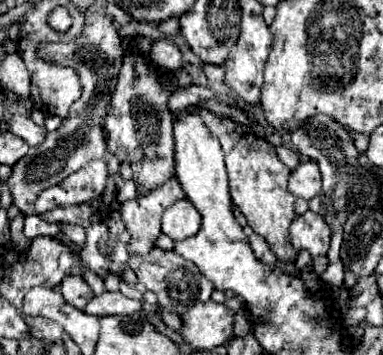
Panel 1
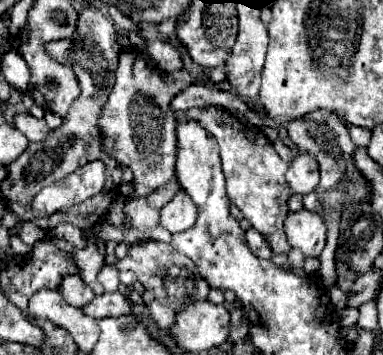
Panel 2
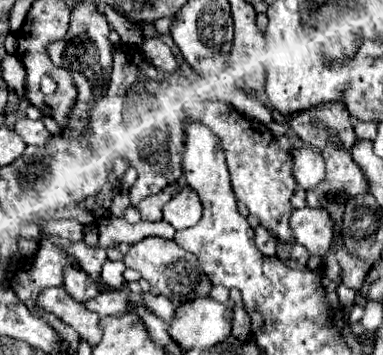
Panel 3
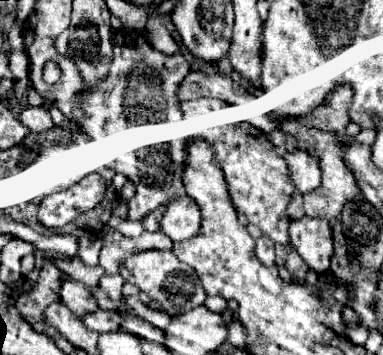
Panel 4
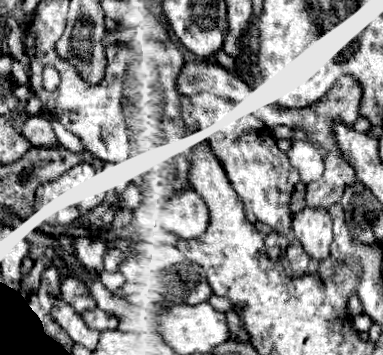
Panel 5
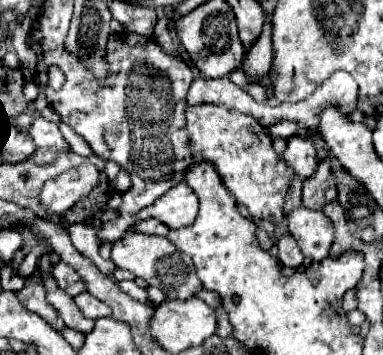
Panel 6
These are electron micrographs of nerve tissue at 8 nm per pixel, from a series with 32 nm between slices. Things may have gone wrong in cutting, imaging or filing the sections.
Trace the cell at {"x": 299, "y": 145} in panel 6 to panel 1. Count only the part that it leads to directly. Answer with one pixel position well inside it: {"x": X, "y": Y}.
{"x": 305, "y": 182}

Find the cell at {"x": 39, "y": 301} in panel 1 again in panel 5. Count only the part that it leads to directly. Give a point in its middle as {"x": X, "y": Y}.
{"x": 63, "y": 314}

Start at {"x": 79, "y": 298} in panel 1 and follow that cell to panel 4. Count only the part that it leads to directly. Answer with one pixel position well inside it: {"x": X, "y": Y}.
{"x": 76, "y": 297}

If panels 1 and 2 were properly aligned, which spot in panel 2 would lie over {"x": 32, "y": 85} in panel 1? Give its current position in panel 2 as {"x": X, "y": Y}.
{"x": 31, "y": 80}

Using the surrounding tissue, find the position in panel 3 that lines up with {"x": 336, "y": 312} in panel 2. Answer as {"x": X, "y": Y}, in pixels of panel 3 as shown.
{"x": 341, "y": 309}

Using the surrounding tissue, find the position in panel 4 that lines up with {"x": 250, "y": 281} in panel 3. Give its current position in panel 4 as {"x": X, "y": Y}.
{"x": 248, "y": 291}

